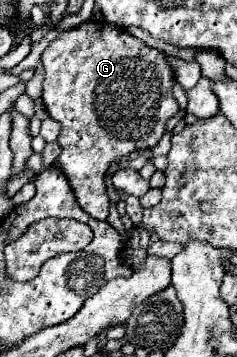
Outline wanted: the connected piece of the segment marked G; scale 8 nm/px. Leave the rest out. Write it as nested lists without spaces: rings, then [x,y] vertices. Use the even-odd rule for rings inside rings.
[[[86,21],[74,29],[64,31],[46,47],[42,53],[42,63],[46,77],[41,99],[48,115],[62,125],[58,135],[62,153],[58,155],[54,167],[66,175],[80,207],[90,217],[106,221],[108,195],[104,187],[104,175],[108,171],[108,163],[112,163],[118,155],[150,149],[162,139],[168,119],[178,113],[178,101],[172,95],[172,87],[176,83],[174,69],[168,63],[164,51],[144,45],[126,29],[120,29],[108,21]]]

